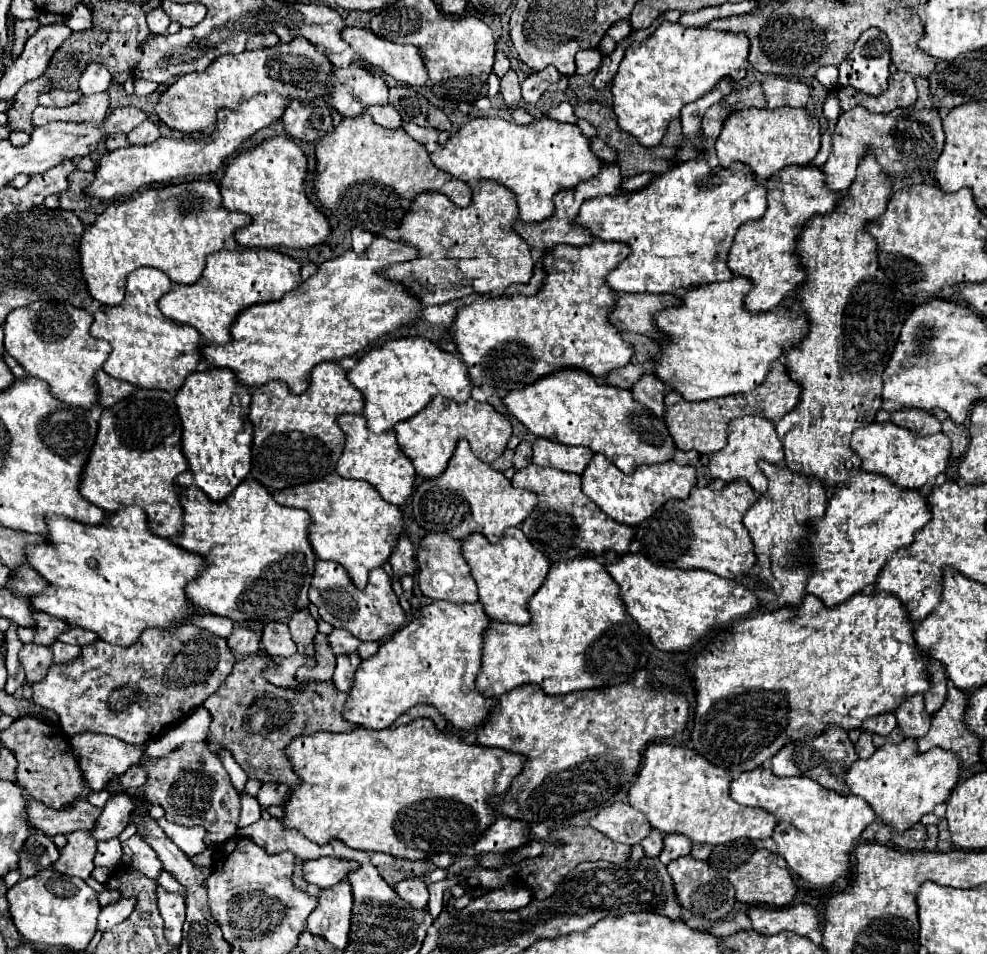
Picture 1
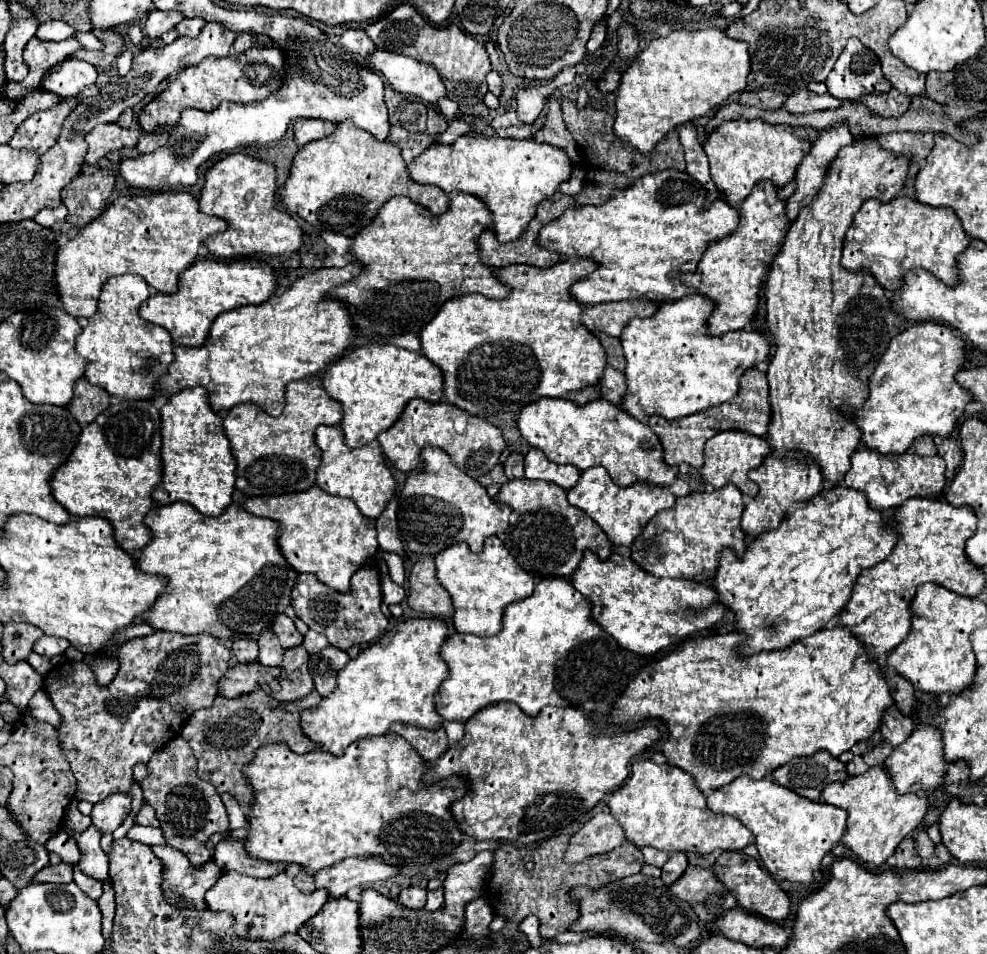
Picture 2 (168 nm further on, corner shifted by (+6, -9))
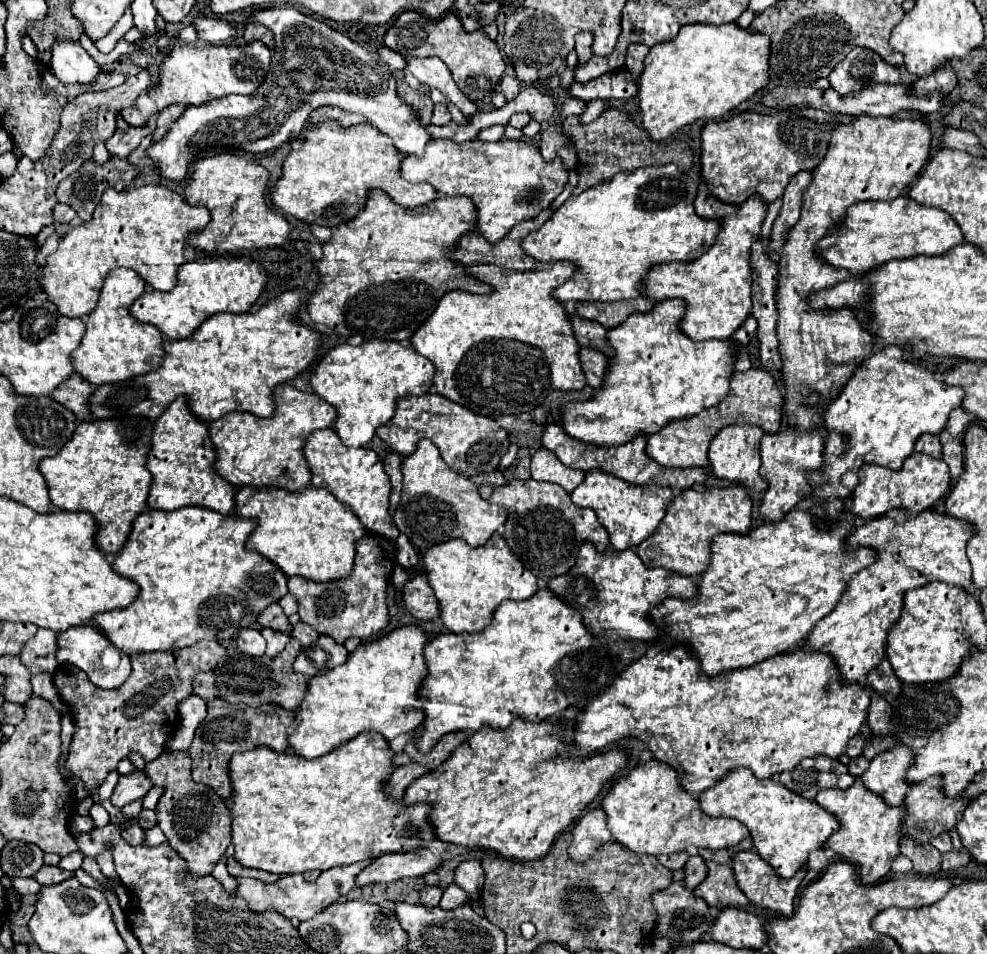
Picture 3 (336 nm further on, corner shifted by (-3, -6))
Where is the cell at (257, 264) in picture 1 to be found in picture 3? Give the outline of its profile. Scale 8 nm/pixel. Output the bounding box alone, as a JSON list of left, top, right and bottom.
[130,255,268,340]

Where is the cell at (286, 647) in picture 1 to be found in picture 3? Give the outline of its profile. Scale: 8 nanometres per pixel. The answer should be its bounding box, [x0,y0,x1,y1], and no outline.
[262,628,290,658]

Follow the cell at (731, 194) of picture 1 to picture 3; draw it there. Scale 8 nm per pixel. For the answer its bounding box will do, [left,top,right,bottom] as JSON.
[522,164,720,304]

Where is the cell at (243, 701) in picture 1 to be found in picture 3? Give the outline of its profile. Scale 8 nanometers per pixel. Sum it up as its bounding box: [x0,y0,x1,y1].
[190,698,296,800]

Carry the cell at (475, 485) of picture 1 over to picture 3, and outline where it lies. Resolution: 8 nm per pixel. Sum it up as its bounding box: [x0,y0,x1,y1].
[394,440,508,550]

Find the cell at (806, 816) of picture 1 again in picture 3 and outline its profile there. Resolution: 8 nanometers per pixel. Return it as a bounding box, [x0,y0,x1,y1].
[700,768,840,878]

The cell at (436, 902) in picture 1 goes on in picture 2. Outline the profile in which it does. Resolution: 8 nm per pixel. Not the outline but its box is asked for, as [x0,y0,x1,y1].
[425,889,444,911]

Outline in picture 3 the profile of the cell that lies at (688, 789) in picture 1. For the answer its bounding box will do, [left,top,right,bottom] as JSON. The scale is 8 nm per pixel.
[602,760,748,854]

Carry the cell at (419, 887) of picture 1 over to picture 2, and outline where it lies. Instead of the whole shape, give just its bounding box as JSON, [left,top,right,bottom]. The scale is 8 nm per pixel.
[399,887,427,909]

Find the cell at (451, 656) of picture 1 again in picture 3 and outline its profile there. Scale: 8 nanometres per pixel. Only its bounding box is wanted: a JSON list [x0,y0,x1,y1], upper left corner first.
[290,624,428,758]

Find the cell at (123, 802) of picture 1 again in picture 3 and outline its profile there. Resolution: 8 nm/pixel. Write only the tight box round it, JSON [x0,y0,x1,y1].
[110,770,152,808]

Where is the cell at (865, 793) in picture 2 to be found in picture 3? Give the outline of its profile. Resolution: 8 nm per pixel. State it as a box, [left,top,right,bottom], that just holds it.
[816,778,908,884]

